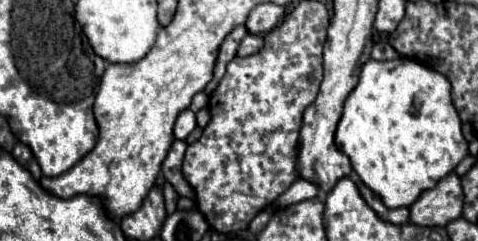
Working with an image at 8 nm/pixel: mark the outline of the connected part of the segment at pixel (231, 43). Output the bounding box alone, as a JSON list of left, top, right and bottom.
[206,25,248,95]

